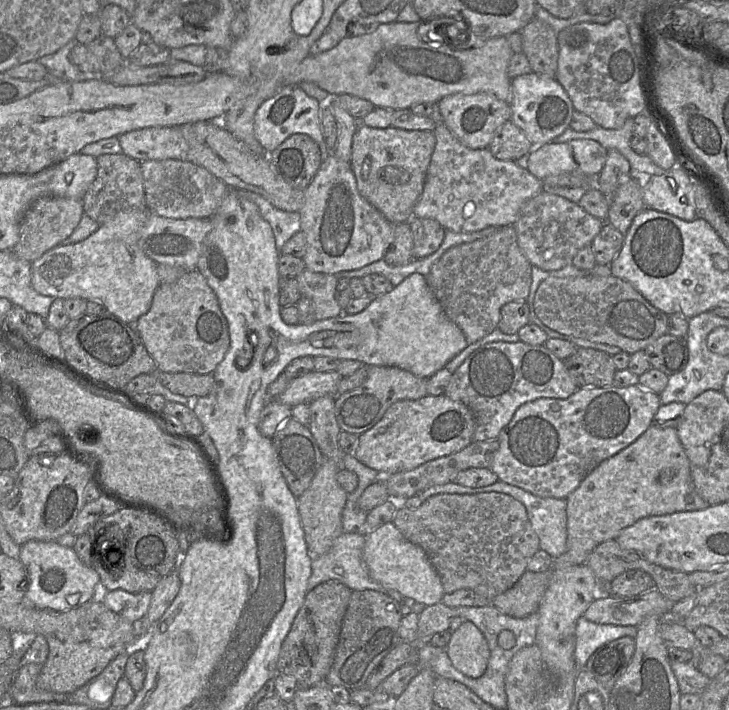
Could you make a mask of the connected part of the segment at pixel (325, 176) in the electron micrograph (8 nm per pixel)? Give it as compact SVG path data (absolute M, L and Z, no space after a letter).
M331 152L305 188L299 215L300 231L306 237L306 253L302 257L306 269L331 275L356 270L382 259L393 229L393 224L360 195L349 162L338 159Z

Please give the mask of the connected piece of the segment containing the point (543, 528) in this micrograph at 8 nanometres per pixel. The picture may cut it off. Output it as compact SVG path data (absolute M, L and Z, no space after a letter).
M498 480L496 483L479 487L465 487L454 482L437 485L428 488L427 490L417 494L422 501L437 494L459 494L459 495L473 495L480 493L499 492L507 494L517 501L521 502L527 511L527 516L530 524L539 538L540 549L547 552L553 559L559 557L566 551L567 547L567 528L566 528L566 500L557 498L542 498L535 496L517 486L513 486Z

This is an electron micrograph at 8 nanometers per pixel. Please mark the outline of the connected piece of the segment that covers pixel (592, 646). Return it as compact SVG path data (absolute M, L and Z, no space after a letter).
M580 617L575 631L574 652L578 670L585 668L589 657L602 645L625 636L635 638L637 631L637 626L597 624Z

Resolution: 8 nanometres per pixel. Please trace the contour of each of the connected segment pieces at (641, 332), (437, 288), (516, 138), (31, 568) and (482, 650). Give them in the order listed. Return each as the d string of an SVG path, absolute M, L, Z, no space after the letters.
M612 274L549 277L536 291L534 311L555 332L616 346L628 354L643 351L668 332L669 316L651 305L631 283Z
M499 227L486 238L447 250L432 265L425 279L447 317L462 330L467 344L472 344L497 329L504 305L526 301L532 265L518 245L514 227Z
M509 120L497 129L487 148L498 160L516 162L524 155L529 155L533 145Z
M30 540L20 546L20 561L27 571L26 603L42 610L64 612L77 609L98 597L101 592L99 574L83 564L73 548L56 541Z
M465 621L452 632L446 651L452 665L462 674L471 678L484 674L490 651L483 634L472 622Z

